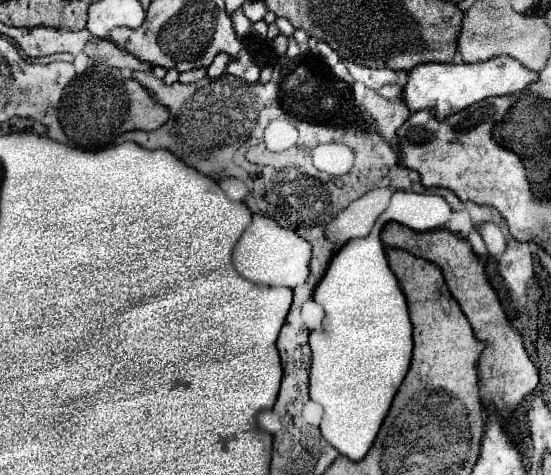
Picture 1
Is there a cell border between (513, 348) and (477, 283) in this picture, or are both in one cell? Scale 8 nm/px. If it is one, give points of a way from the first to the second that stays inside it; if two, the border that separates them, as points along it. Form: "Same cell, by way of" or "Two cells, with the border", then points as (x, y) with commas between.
Same cell, by way of (514, 347)

